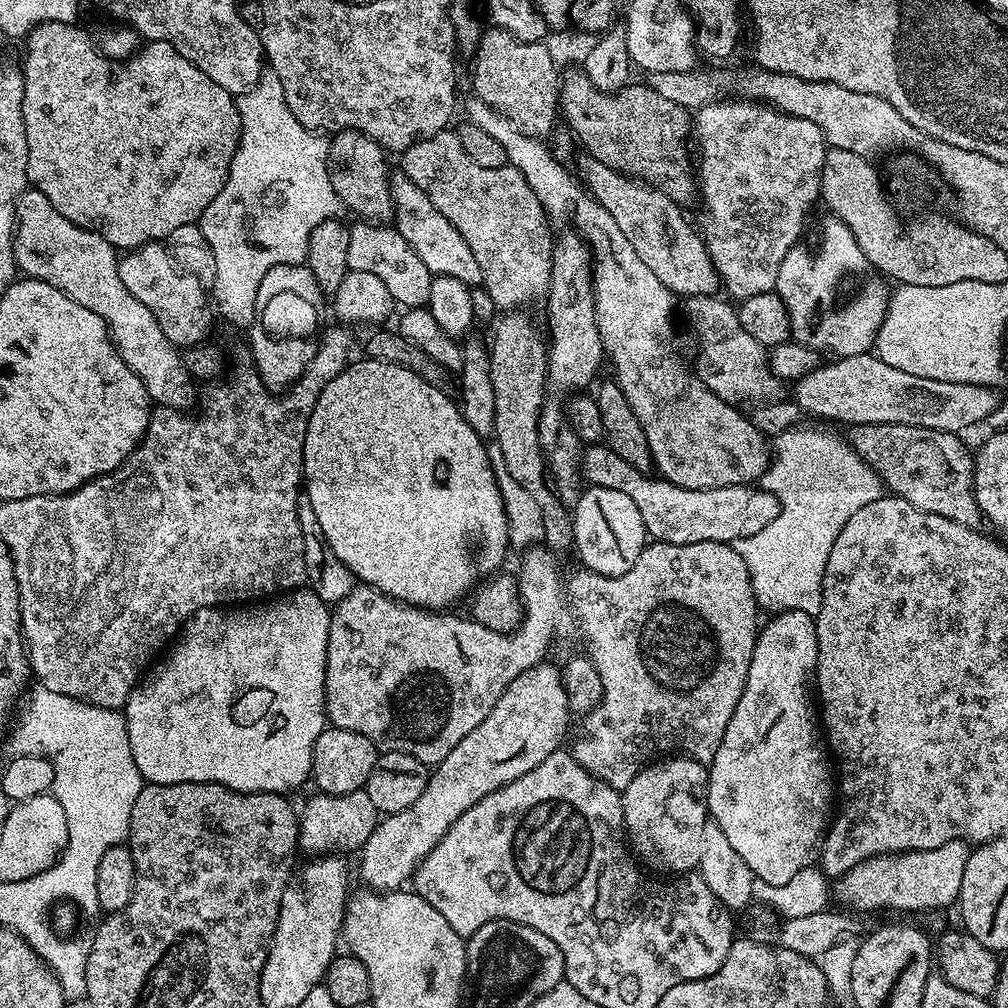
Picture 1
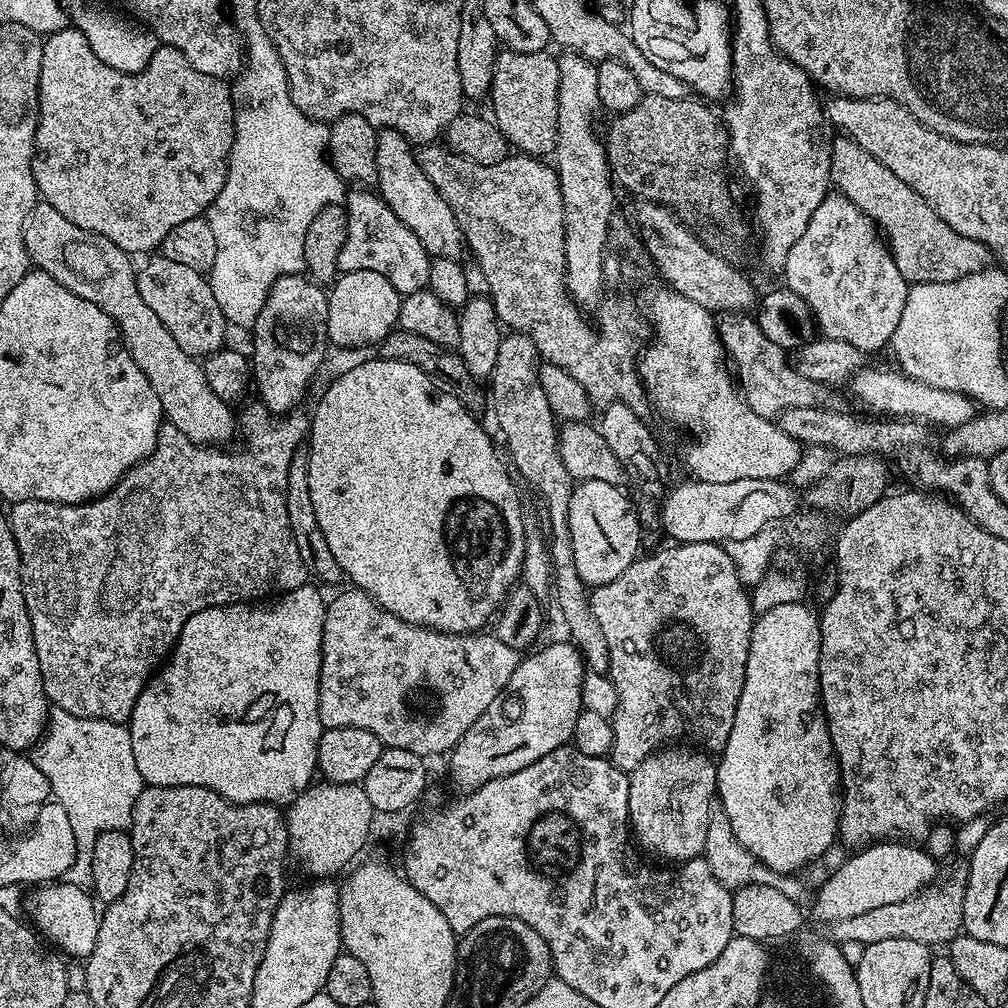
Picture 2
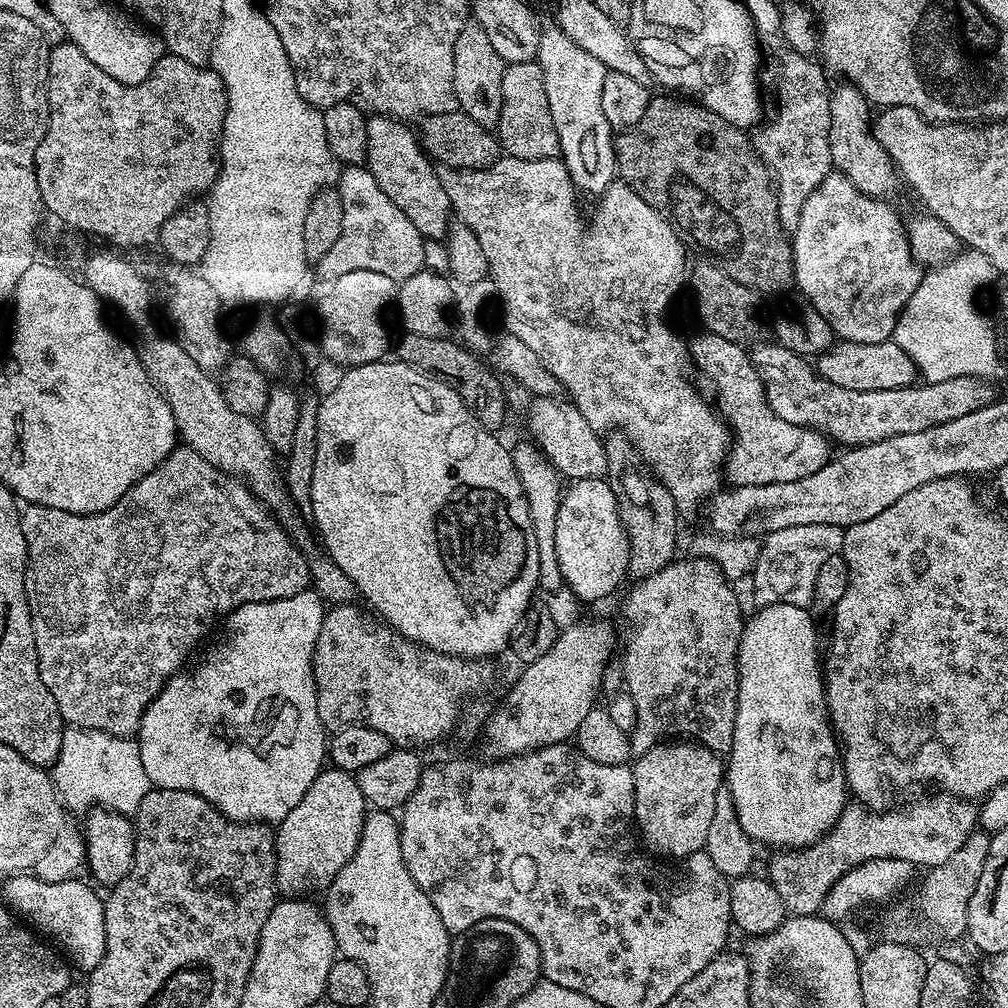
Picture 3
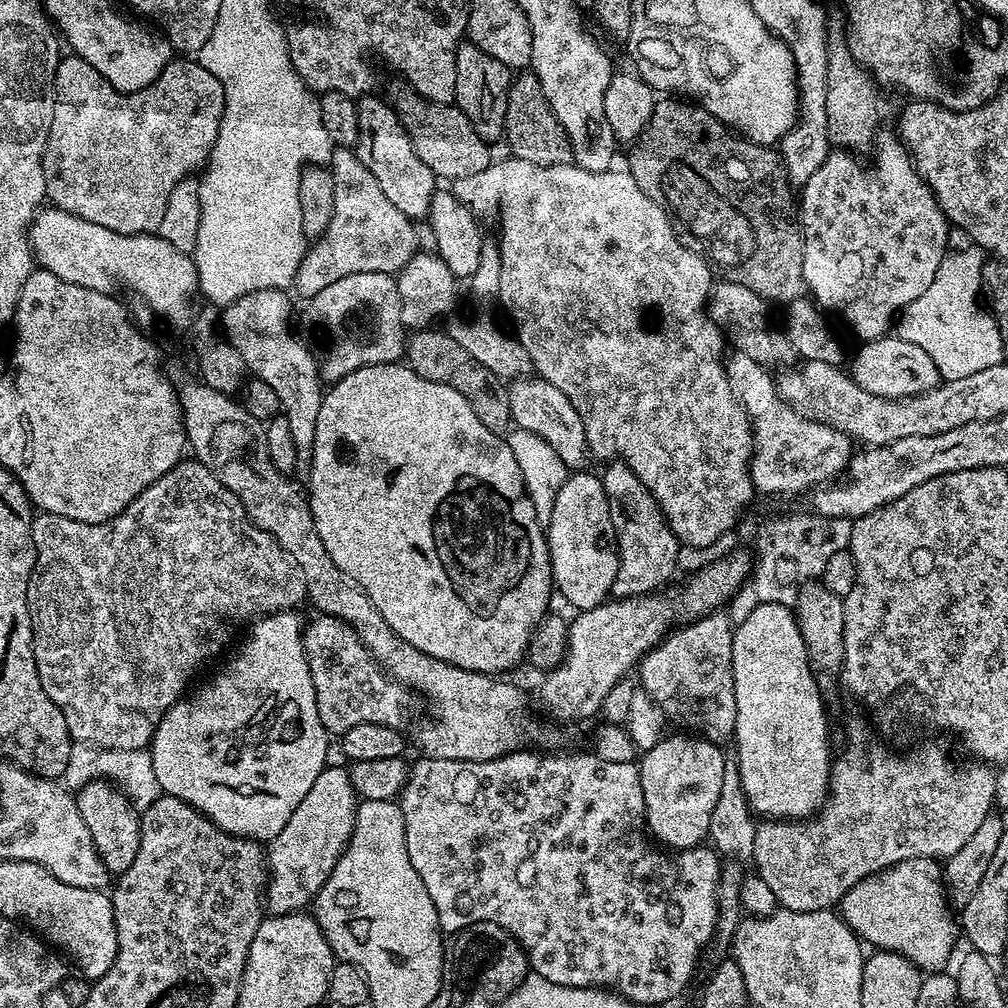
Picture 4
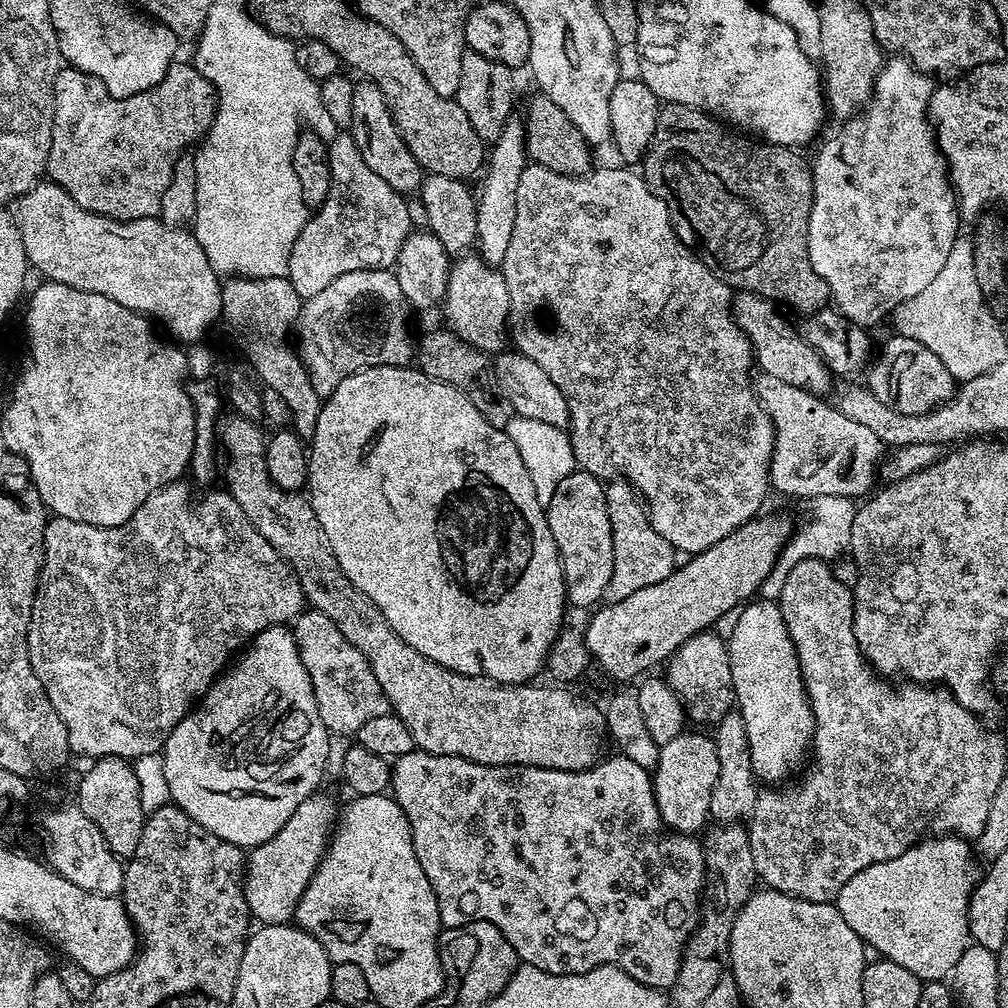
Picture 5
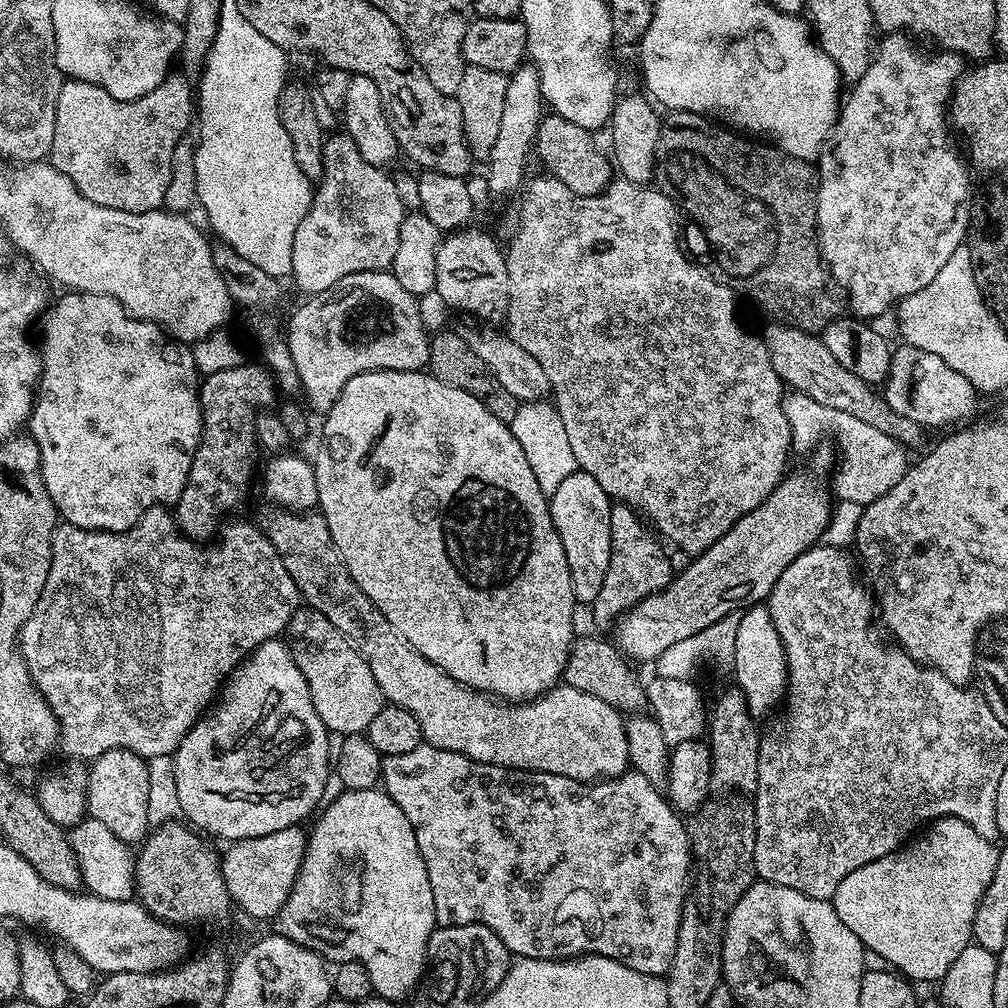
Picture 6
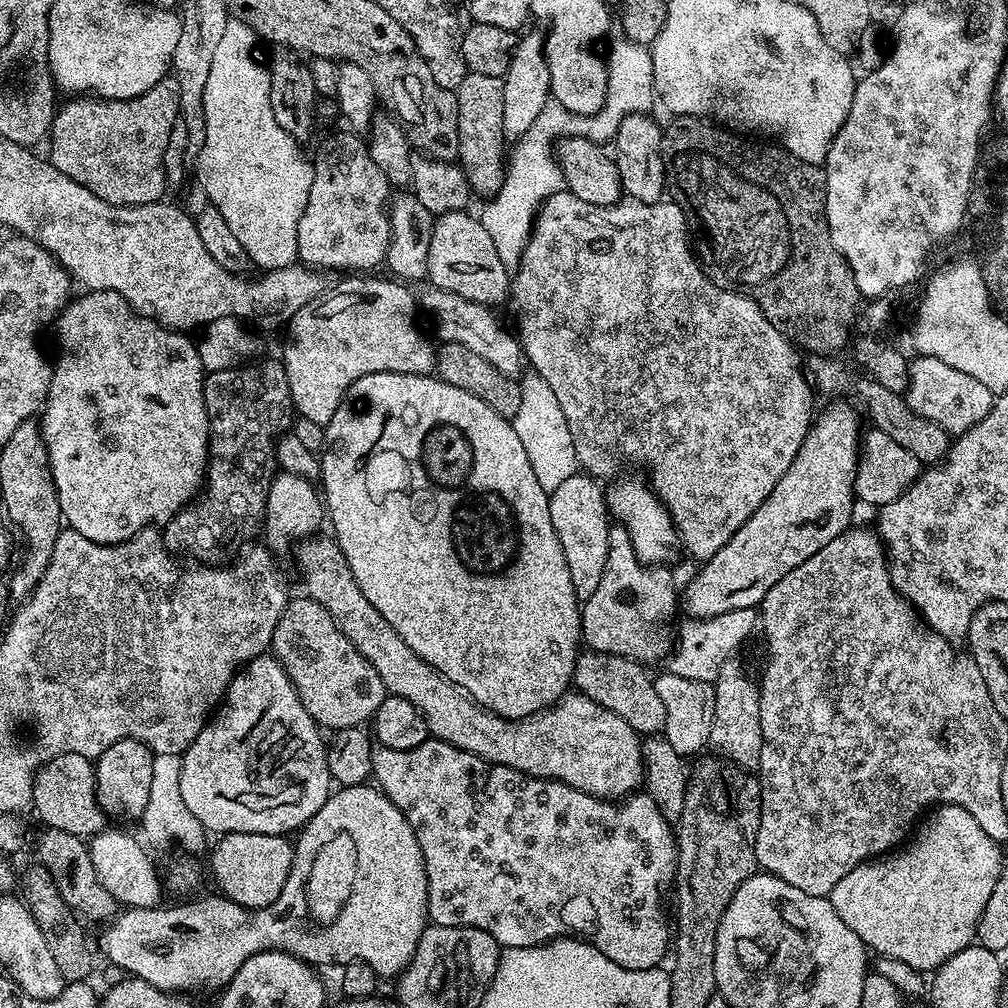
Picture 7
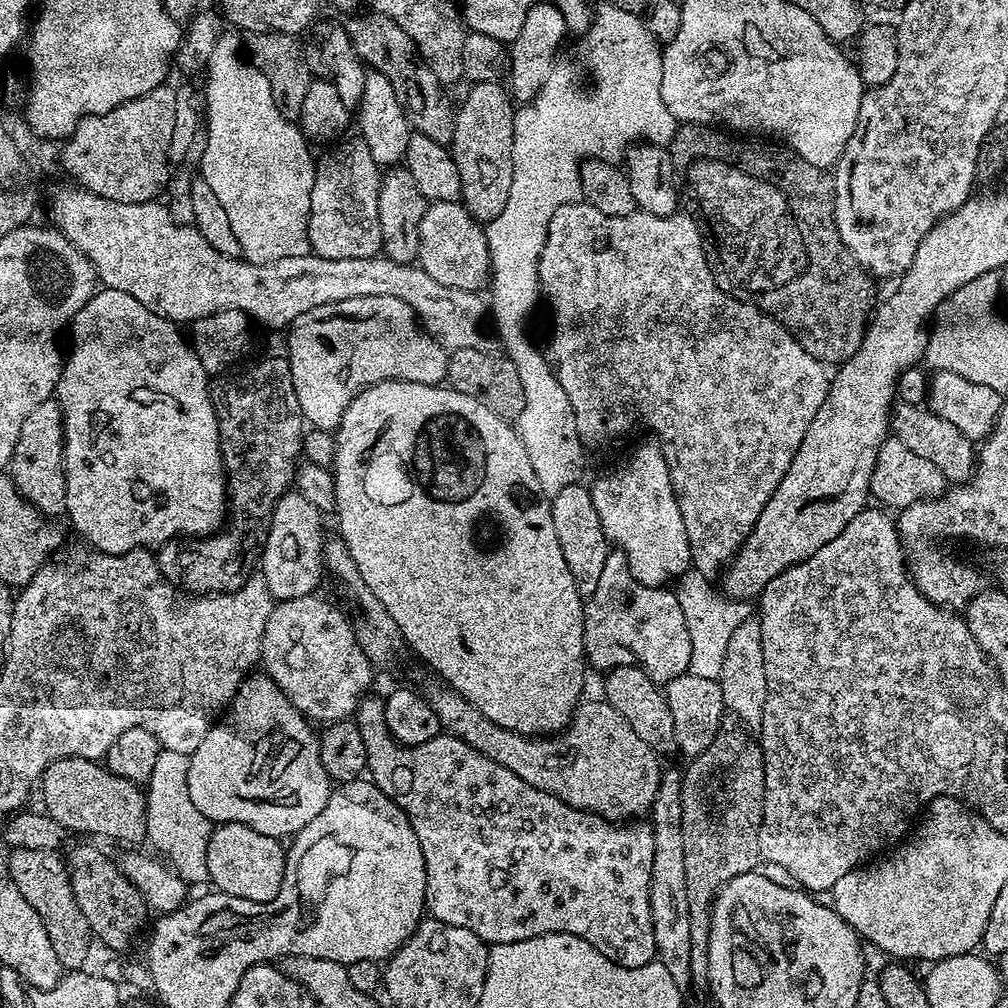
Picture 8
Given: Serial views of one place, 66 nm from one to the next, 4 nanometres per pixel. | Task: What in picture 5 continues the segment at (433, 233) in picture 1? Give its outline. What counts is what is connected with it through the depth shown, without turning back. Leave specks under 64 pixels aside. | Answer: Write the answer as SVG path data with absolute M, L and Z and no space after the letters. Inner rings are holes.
M361 79L359 83L354 87L354 114L350 133L361 151L363 161L396 192L415 193L422 183L420 164L414 158L414 154L410 154L400 128L390 114L390 106L386 106L386 98L382 98L382 90L378 90L378 86L372 80Z

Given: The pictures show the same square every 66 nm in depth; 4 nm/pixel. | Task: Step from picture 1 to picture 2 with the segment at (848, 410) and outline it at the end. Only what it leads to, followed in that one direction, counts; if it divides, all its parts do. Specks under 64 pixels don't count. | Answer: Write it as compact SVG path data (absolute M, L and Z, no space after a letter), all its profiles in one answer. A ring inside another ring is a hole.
M865 366L852 377L851 388L853 398L868 411L865 413L879 414L884 418L907 418L928 426L941 424L941 429L944 430L957 428L978 412L971 396L965 396L963 392L938 390L938 386L926 386L926 382L918 382L899 370L887 372L884 368Z

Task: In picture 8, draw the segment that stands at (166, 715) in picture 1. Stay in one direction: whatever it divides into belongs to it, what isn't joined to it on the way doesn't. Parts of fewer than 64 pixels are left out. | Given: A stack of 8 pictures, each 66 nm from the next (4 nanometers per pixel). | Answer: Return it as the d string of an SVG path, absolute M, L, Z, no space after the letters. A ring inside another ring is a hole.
M250 674L240 683L222 718L217 719L198 750L188 757L190 798L213 825L244 823L260 834L291 838L306 822L314 822L322 814L322 806L328 801L330 778L322 766L320 742L317 733L312 733L313 725L267 674L256 675Z

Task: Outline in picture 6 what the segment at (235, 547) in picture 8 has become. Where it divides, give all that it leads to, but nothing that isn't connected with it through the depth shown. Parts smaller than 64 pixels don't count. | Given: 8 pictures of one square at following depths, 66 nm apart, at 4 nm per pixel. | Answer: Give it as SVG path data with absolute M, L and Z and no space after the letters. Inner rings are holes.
M245 362L242 366L234 366L234 370L218 370L218 374L204 376L199 381L200 413L204 419L204 428L200 431L198 450L190 466L188 481L180 499L174 505L176 526L191 540L204 542L215 537L222 521L232 514L227 512L234 511L248 496L248 475L252 472L252 463L256 460L256 452L258 453L258 443L254 433L255 416L261 410L271 409L277 403L276 396L278 397L275 376L264 367L263 363L255 363Z

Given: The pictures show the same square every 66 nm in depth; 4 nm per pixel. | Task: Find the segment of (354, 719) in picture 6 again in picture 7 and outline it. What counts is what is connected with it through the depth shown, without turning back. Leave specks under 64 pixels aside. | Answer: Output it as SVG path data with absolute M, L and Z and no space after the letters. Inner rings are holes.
M307 598L289 599L274 630L270 649L292 680L302 706L321 729L367 725L382 706L386 689L374 666L348 641L321 604Z

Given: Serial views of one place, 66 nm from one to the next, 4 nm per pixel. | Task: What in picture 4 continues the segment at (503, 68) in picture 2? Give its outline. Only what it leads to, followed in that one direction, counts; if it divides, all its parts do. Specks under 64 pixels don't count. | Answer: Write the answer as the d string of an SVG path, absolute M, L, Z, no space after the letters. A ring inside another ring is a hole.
M531 70L517 75L508 87L504 136L512 147L511 155L515 159L534 162L538 166L567 164L572 160L572 147L566 130L553 114L550 102L546 102L546 94L542 94L542 86Z

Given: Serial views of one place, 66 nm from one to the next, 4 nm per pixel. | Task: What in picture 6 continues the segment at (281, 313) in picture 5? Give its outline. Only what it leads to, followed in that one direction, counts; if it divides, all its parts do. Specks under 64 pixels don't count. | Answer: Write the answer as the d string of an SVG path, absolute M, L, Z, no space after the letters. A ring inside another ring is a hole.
M227 246L213 247L212 257L214 258L214 266L226 282L226 290L232 296L233 305L237 309L245 308L252 315L248 320L248 328L252 331L253 338L260 343L261 357L259 356L259 359L264 367L275 376L277 389L281 393L288 392L284 394L299 393L298 370L294 370L294 358L290 358L285 333L282 331L281 325L280 328L276 325L274 317L264 316L267 312L274 311L276 303L280 300L281 281L275 276L266 274L266 270L258 270L258 266L254 266L254 262L246 262L246 258L242 258L242 254L238 254Z

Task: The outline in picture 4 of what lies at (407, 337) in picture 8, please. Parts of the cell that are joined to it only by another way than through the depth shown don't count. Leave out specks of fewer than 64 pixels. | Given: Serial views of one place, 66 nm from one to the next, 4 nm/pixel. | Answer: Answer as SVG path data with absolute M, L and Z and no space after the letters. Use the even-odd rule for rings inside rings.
M352 273L326 286L321 293L314 294L304 306L300 320L298 316L298 328L302 333L303 343L312 351L312 356L320 367L320 375L325 381L341 380L346 378L346 374L366 366L395 364L405 355L406 325L402 318L402 301L398 294L395 275Z

